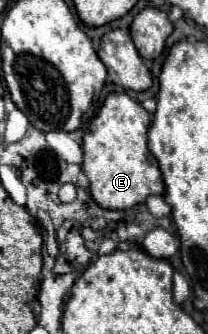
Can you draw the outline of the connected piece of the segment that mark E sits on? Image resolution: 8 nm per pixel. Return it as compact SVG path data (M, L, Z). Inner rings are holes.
M108 93L82 137L82 171L88 177L92 199L104 209L130 209L148 195L162 195L164 181L154 155L146 145L150 113L126 93Z

